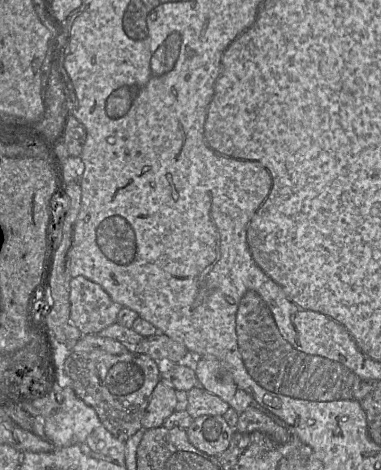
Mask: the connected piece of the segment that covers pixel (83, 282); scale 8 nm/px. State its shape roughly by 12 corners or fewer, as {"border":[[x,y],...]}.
{"border":[[70,281],[70,321],[82,335],[116,323],[122,306],[97,283]]}

